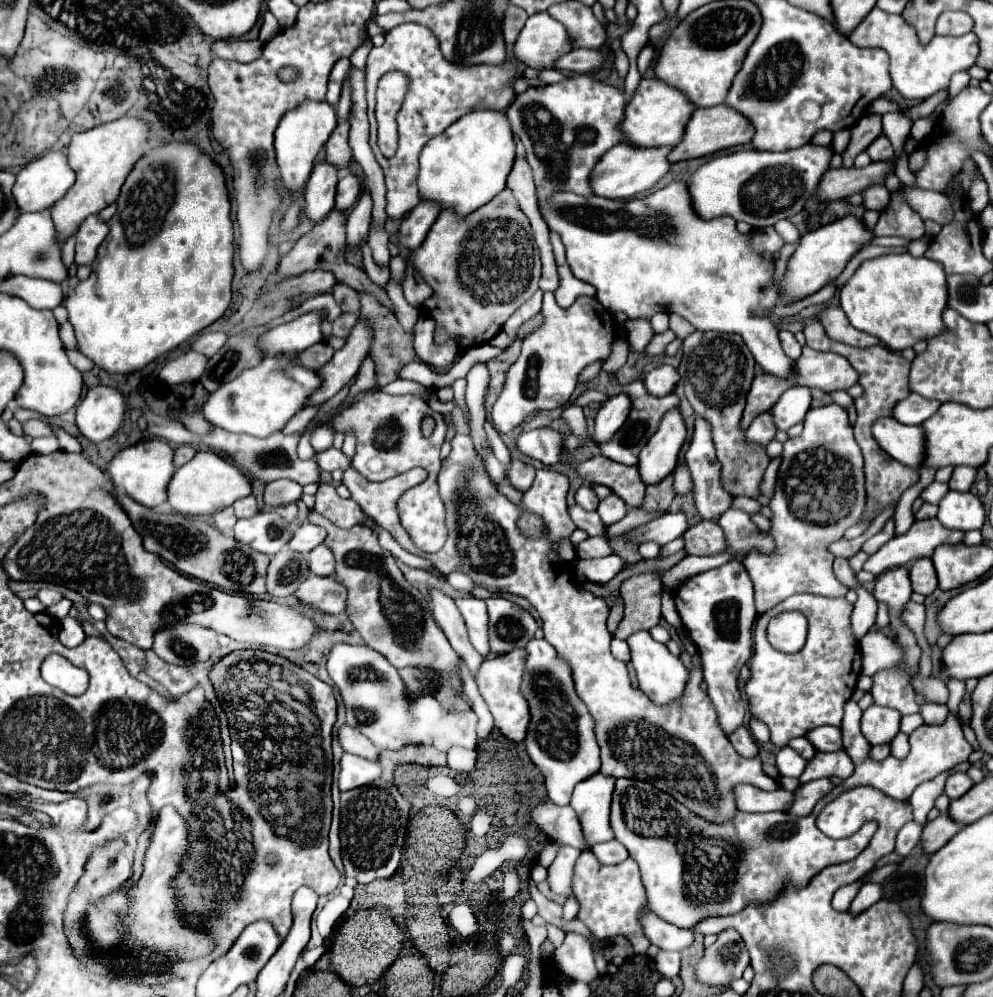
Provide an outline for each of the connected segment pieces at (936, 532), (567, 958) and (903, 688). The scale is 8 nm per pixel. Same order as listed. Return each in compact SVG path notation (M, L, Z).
M937 519L915 521L907 533L891 539L871 555L863 569L879 575L885 569L901 567L919 557L931 557L939 545L957 545L963 541L963 535L963 531L945 529Z
M567 933L563 945L555 951L557 967L573 981L593 981L599 973L593 963L593 951L583 935Z
M889 669L873 675L873 701L881 707L897 709L901 715L919 713L919 705L915 701L915 693L909 683L907 669Z

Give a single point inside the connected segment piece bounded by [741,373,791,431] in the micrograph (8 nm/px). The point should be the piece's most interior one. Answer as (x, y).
(766, 389)

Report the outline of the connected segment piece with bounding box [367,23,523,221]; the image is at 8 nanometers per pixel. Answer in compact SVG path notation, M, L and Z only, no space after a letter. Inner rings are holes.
M403 23L387 31L385 43L381 47L373 47L367 59L367 101L369 101L369 123L371 123L369 143L385 175L387 219L401 221L421 201L417 191L417 159L425 143L441 135L451 123L455 123L465 113L471 113L475 109L501 111L509 107L509 103L515 99L513 83L519 75L523 73L517 69L515 63L509 61L501 65L475 65L475 67L461 67L457 63L447 61L441 55L437 37L425 25ZM387 71L401 71L409 79L405 101L399 111L399 149L397 155L391 159L385 159L377 149L377 121L375 121L377 83Z

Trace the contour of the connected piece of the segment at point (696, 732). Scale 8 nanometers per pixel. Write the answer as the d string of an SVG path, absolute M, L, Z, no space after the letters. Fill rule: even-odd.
M463 435L455 437L451 453L447 461L443 461L441 469L441 497L447 505L449 539L439 553L425 553L417 549L415 543L409 543L409 535L401 527L393 509L393 501L399 497L397 477L383 483L371 483L357 475L357 471L345 471L343 485L351 491L353 501L357 501L361 509L375 519L375 523L385 527L403 549L433 561L447 575L451 571L467 573L473 583L487 587L491 593L505 591L525 597L537 609L545 639L563 659L569 661L577 695L583 699L595 719L603 773L611 777L633 777L647 781L673 795L697 817L713 823L729 821L735 815L735 785L747 783L763 791L777 789L777 781L763 773L761 759L745 759L737 755L727 735L721 733L713 703L699 687L703 681L699 655L693 657L695 671L691 671L691 679L683 695L685 699L677 701L673 707L657 707L641 689L631 687L625 663L617 661L609 651L606 622L610 609L602 598L579 589L569 573L571 563L565 563L555 549L577 529L567 513L565 495L569 481L565 475L551 469L537 471L533 487L523 495L521 505L515 505L497 493L497 487L473 451L471 439ZM525 511L543 519L547 527L545 537L533 539L521 533L517 519Z

